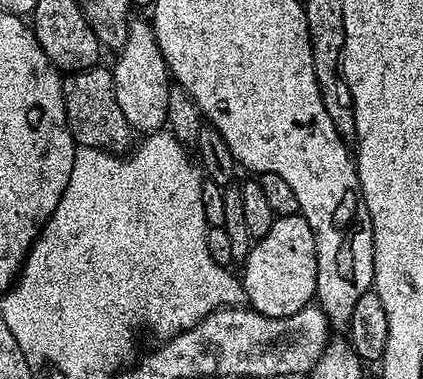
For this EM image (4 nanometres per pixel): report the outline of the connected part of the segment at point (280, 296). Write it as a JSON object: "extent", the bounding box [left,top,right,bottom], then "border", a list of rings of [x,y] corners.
{"extent":[242,214,318,318],"border":[[[303,214],[273,217],[270,232],[253,241],[252,251],[243,259],[242,266],[247,305],[256,313],[289,318],[310,305],[316,296],[318,256],[314,232]]]}

